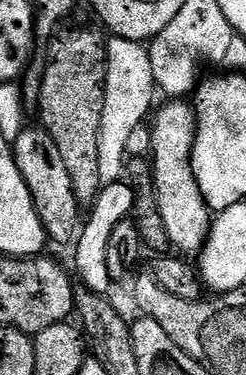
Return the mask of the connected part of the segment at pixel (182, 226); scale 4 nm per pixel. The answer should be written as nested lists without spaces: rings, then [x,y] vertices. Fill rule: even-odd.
[[[185,99],[170,100],[162,109],[160,108],[157,109],[158,117],[157,112],[153,117],[154,129],[150,132],[150,144],[154,147],[152,165],[155,186],[158,188],[159,214],[164,218],[171,245],[179,253],[198,254],[201,253],[210,234],[212,213],[206,205],[206,199],[200,194],[200,186],[196,182],[196,174],[190,161],[198,129],[194,110]]]

